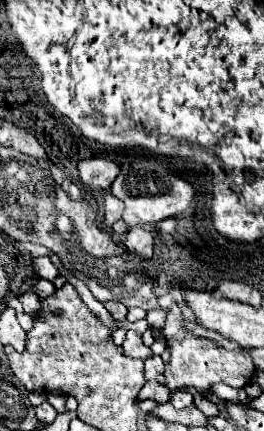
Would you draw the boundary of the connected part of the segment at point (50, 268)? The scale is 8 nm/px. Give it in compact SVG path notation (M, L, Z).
M37 257L35 259L35 269L37 269L37 275L47 279L47 281L55 281L55 277L59 275L57 267L51 263L49 257Z

